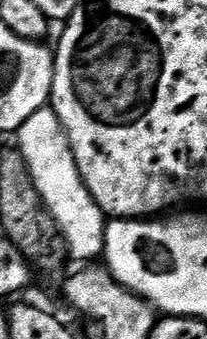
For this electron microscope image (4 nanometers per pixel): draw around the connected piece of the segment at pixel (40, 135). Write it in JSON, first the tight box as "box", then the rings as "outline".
{"box":[16,105,107,261],"outline":[[[46,105],[31,113],[27,121],[16,132],[19,149],[31,169],[33,184],[39,189],[45,207],[55,217],[59,229],[65,238],[65,245],[70,256],[81,261],[93,261],[105,250],[105,228],[107,216],[93,195],[85,188],[67,133],[53,112],[52,106]]]}

